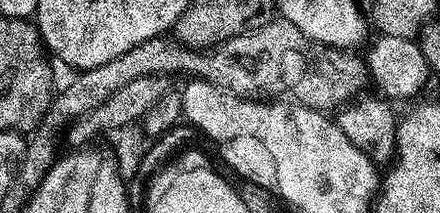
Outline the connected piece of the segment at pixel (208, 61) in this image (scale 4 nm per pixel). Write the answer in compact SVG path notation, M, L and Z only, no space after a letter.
M282 19L264 20L263 24L256 25L247 33L237 35L233 39L223 41L211 49L190 49L180 45L178 40L170 39L166 36L154 37L148 41L137 43L125 55L117 59L109 59L109 63L101 63L101 67L82 70L78 74L76 81L71 81L63 90L54 94L53 100L47 107L46 113L43 114L43 120L39 122L37 128L30 134L27 141L27 149L23 152L23 161L19 164L17 174L18 188L34 191L45 179L45 175L51 170L51 166L57 160L55 153L55 132L64 125L70 126L73 119L82 118L84 115L96 109L102 101L109 99L113 91L125 87L138 77L159 77L163 73L191 73L194 78L212 82L232 93L246 95L252 99L290 99L300 105L308 105L311 109L320 111L335 111L348 103L354 102L356 98L364 92L363 89L369 85L369 74L367 72L367 63L362 56L354 57L354 52L344 51L342 48L334 45L322 45L319 41L309 39L293 23Z

